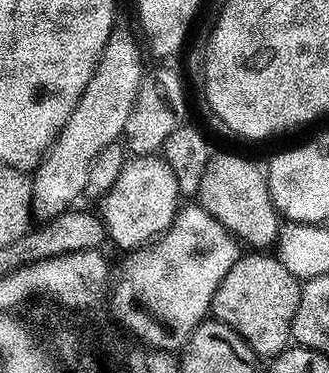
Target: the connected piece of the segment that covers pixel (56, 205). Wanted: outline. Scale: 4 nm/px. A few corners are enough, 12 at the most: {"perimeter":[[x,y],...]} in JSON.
{"perimeter":[[114,33],[83,100],[32,175],[31,210],[86,197],[99,152],[125,138],[141,50]]}

